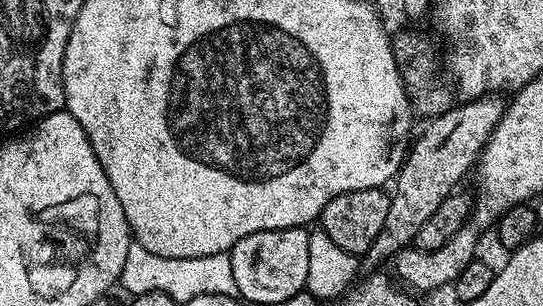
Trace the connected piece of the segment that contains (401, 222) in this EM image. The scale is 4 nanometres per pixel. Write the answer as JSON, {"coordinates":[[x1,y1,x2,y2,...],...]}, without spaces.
{"coordinates":[[484,96,480,99,467,100,455,105,450,111,441,116,431,118,429,125,420,135,415,138,407,153,406,160,403,166,397,172,394,184,395,189,392,189,392,199,390,203,390,210,386,213,385,224,382,225,382,230,378,233,378,237,371,243,371,247,364,254,365,266,376,267,384,261,389,261,395,258,408,243,409,245,415,240,417,233,419,233,422,225,426,223,427,218,438,209,442,201,448,195,455,192,455,187,468,172,468,174,475,168,476,163,479,162,480,154,487,148,487,143,493,135,497,125,501,121,506,108,505,102,501,102,499,96]]}

